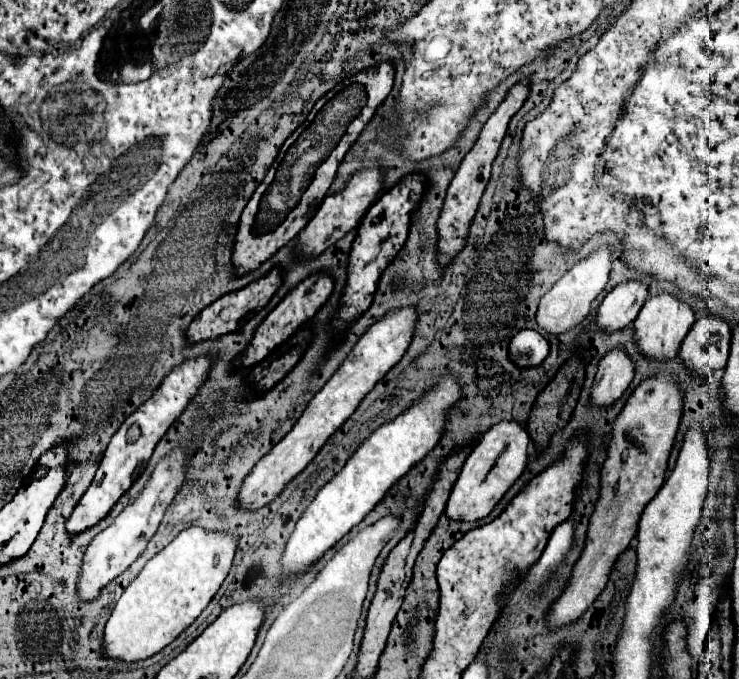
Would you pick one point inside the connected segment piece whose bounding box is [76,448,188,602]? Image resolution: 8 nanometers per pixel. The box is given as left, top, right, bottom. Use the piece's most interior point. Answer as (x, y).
(112, 551)

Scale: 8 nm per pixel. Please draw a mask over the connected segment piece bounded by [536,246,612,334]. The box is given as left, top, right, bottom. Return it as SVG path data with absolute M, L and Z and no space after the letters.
M600 246L592 256L578 262L576 266L572 266L558 280L558 284L554 284L554 288L550 292L546 292L546 296L540 300L538 314L536 314L538 326L550 334L564 334L564 332L576 328L590 314L592 302L604 290L604 286L608 282L608 274L610 274L610 262L612 262L610 246Z

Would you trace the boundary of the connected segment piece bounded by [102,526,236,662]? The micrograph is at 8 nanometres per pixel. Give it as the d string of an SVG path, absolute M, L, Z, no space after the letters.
M198 526L182 530L124 590L106 624L102 656L114 662L138 662L174 642L210 604L228 576L234 552L236 538L228 532L208 532Z

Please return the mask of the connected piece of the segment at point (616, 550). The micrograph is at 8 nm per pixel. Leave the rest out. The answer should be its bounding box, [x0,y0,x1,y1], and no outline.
[546,376,682,628]

